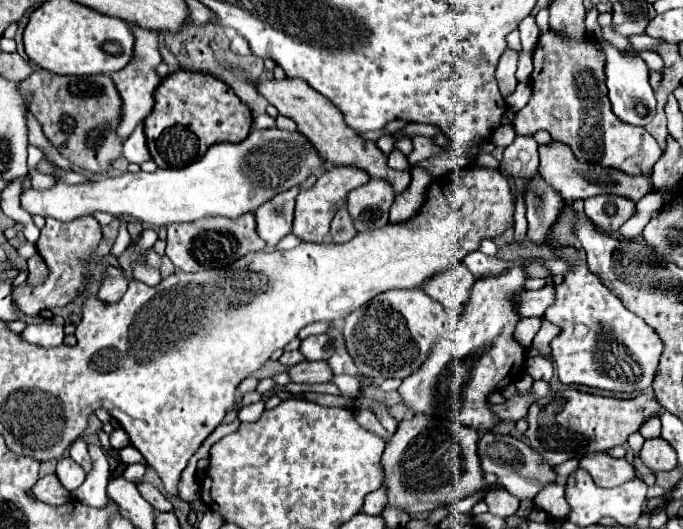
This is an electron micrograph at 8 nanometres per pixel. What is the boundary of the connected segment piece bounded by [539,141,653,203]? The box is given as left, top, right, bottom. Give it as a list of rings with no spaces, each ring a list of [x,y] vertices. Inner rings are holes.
[[[553,141],[549,145],[541,145],[539,155],[541,155],[541,167],[539,167],[541,175],[547,179],[547,183],[551,187],[555,187],[561,193],[565,203],[573,203],[577,199],[587,199],[593,195],[619,195],[619,197],[625,197],[625,199],[631,199],[633,203],[637,203],[641,197],[645,197],[647,193],[653,191],[653,181],[647,175],[631,177],[631,175],[611,169],[611,167],[607,169],[601,165],[579,163],[571,155],[571,149],[559,141]]]

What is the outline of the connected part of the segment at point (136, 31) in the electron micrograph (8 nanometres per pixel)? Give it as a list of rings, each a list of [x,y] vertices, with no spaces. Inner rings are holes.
[[[133,27],[133,35],[135,35],[135,51],[133,51],[133,59],[127,67],[123,67],[121,71],[111,73],[111,79],[117,87],[117,93],[121,97],[121,123],[117,127],[117,135],[125,141],[133,129],[151,113],[153,109],[153,91],[159,85],[159,77],[155,73],[155,67],[161,63],[161,55],[159,55],[159,33],[155,31],[147,31],[141,27]]]

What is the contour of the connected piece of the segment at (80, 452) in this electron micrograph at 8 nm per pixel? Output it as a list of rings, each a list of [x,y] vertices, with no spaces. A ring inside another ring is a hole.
[[[77,439],[73,445],[71,445],[71,459],[75,461],[75,463],[79,463],[83,469],[85,469],[85,473],[89,473],[91,471],[91,457],[89,457],[89,453],[87,453],[87,443],[83,441],[83,439]]]

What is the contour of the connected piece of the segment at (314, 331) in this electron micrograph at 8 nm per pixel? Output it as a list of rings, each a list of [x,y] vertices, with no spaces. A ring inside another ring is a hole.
[[[309,323],[307,327],[303,327],[301,331],[299,331],[299,339],[305,339],[305,337],[309,337],[309,335],[321,335],[321,333],[329,333],[329,329],[331,329],[331,323]]]

